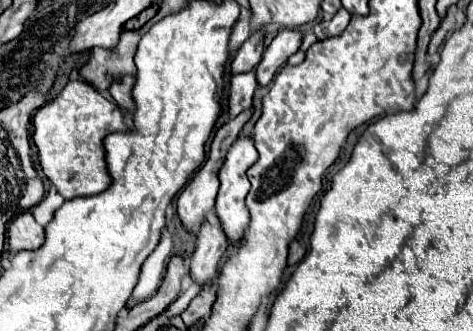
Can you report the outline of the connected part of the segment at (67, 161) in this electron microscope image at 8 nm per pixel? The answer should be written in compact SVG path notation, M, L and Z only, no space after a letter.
M68 82L54 100L38 108L32 124L32 142L38 150L40 168L66 200L76 196L94 196L110 186L102 140L110 132L126 130L122 112L114 102L106 100L86 82Z

